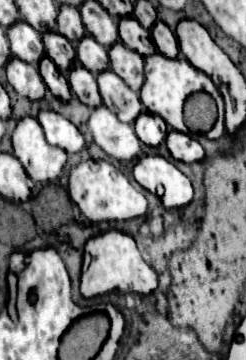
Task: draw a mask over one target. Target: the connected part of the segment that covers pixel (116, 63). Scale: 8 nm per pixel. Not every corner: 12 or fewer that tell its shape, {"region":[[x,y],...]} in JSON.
{"region":[[123,42],[109,48],[109,66],[139,92],[143,56]]}

